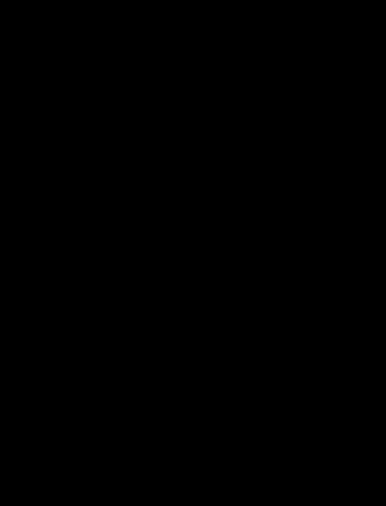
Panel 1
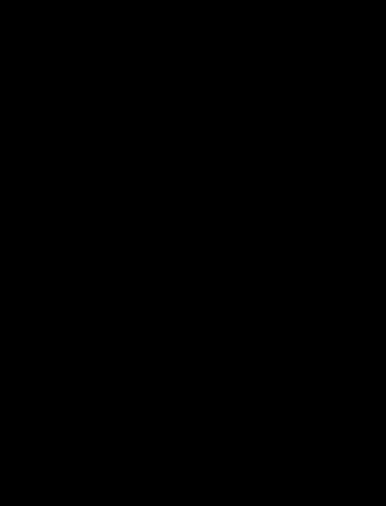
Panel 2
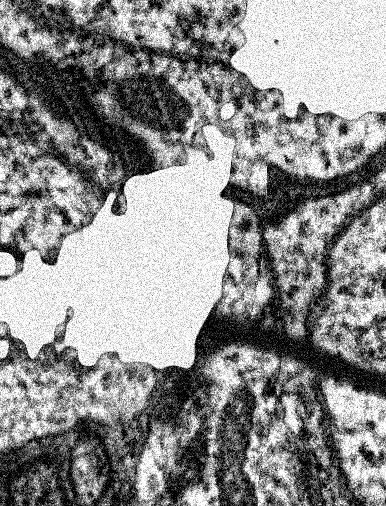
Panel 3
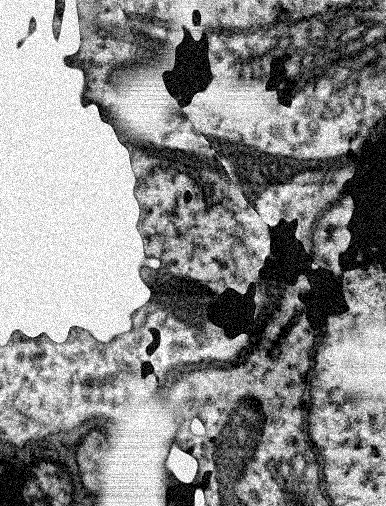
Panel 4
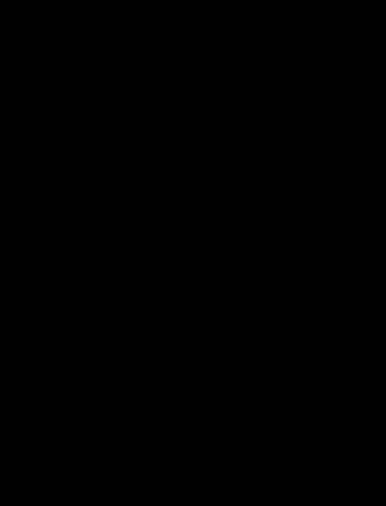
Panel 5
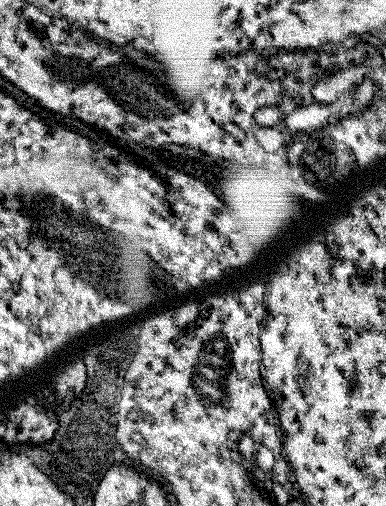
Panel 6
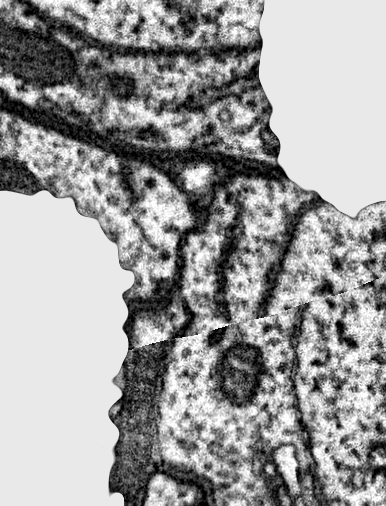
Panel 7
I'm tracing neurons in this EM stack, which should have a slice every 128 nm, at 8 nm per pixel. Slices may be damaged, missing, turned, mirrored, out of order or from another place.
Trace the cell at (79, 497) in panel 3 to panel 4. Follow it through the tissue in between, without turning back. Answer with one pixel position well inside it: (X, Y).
(96, 457)

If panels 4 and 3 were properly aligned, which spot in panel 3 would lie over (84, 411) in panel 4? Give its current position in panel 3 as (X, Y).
(78, 393)

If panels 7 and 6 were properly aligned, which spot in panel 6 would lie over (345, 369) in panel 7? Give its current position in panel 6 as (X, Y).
(309, 351)

